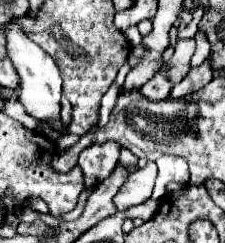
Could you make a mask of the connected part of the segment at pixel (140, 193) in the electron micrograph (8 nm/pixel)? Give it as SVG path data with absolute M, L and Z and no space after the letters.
M148 161L144 168L136 168L126 178L120 192L116 194L114 202L116 202L118 212L124 212L132 206L138 206L138 204L146 202L152 196L154 180L156 180L156 164L153 161Z

